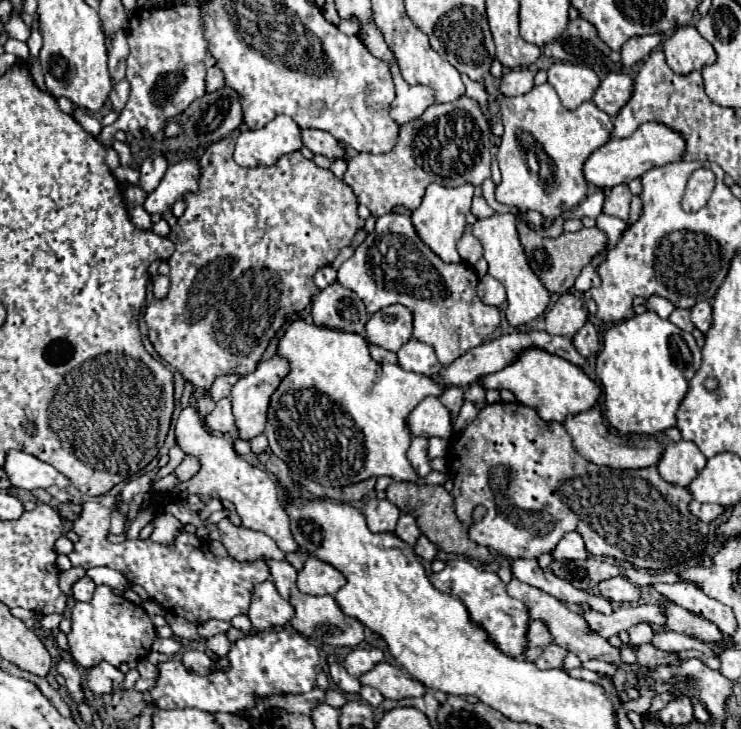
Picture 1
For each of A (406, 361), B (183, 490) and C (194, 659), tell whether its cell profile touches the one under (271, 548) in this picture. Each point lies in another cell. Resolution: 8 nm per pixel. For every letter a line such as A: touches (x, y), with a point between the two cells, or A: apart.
A: apart
B: touches (266, 535)
C: apart

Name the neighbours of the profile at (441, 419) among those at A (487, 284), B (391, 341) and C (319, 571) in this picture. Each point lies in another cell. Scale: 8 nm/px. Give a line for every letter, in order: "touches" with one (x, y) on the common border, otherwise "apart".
A: apart
B: apart
C: apart

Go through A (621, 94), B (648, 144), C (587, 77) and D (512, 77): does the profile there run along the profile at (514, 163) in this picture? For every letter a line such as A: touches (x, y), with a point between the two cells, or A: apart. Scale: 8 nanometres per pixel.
A: touches (601, 109)
B: touches (586, 160)
C: touches (560, 98)
D: touches (515, 95)

